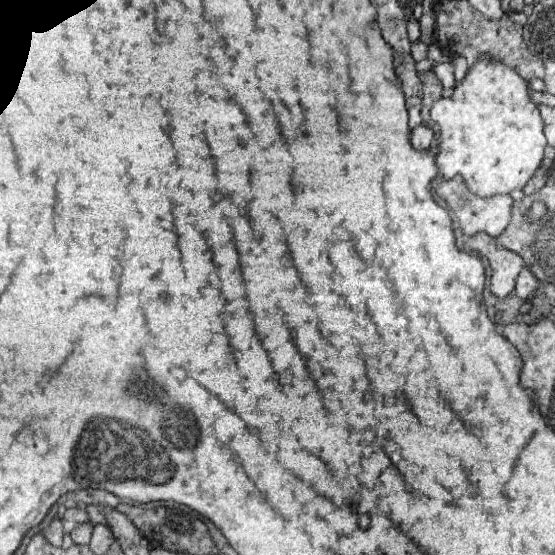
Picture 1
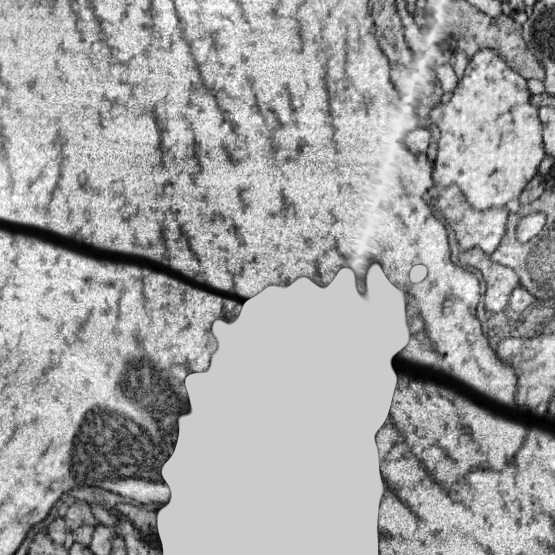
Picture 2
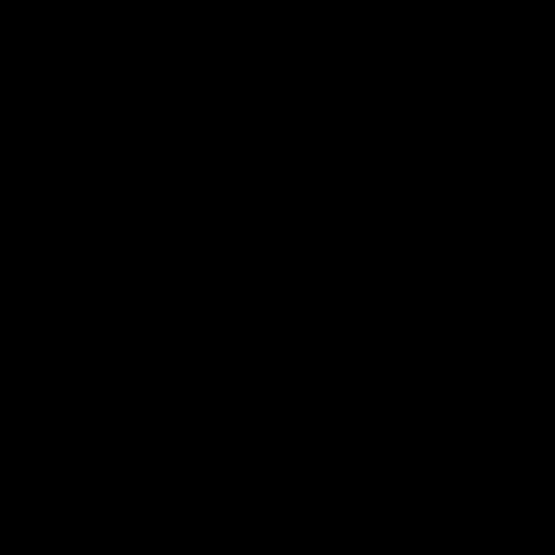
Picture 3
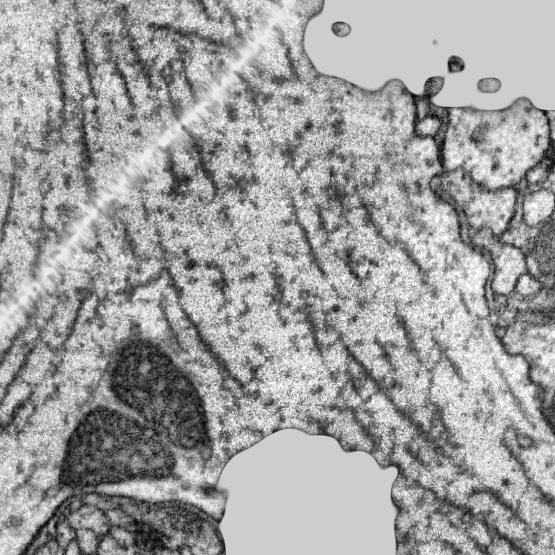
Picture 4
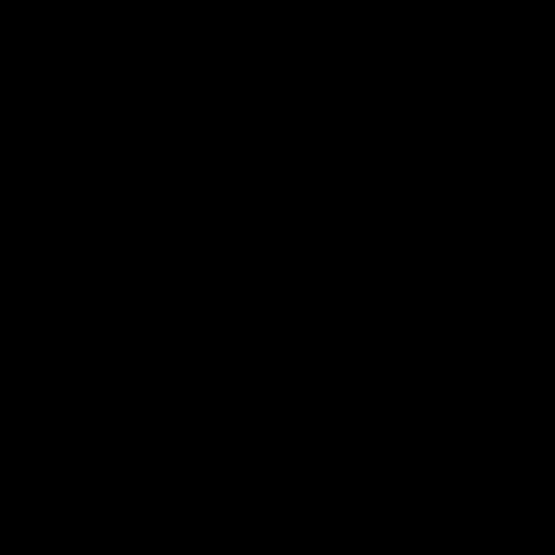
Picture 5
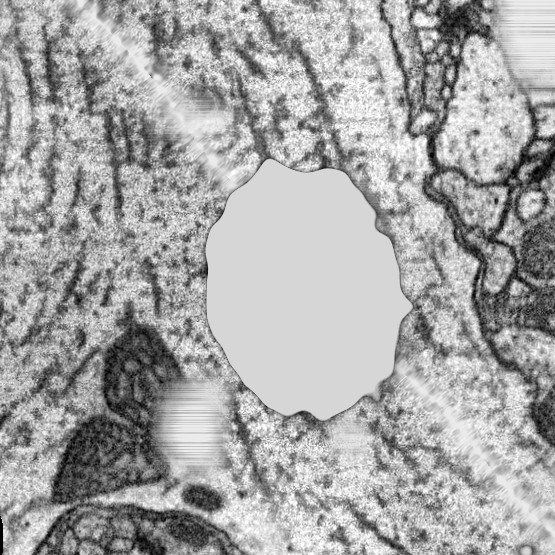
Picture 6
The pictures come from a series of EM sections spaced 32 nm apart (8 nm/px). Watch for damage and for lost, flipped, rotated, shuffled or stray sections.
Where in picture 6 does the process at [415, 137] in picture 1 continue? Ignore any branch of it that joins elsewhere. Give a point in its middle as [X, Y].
[426, 119]

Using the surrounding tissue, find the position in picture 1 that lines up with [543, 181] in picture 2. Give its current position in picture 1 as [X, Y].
[547, 171]

